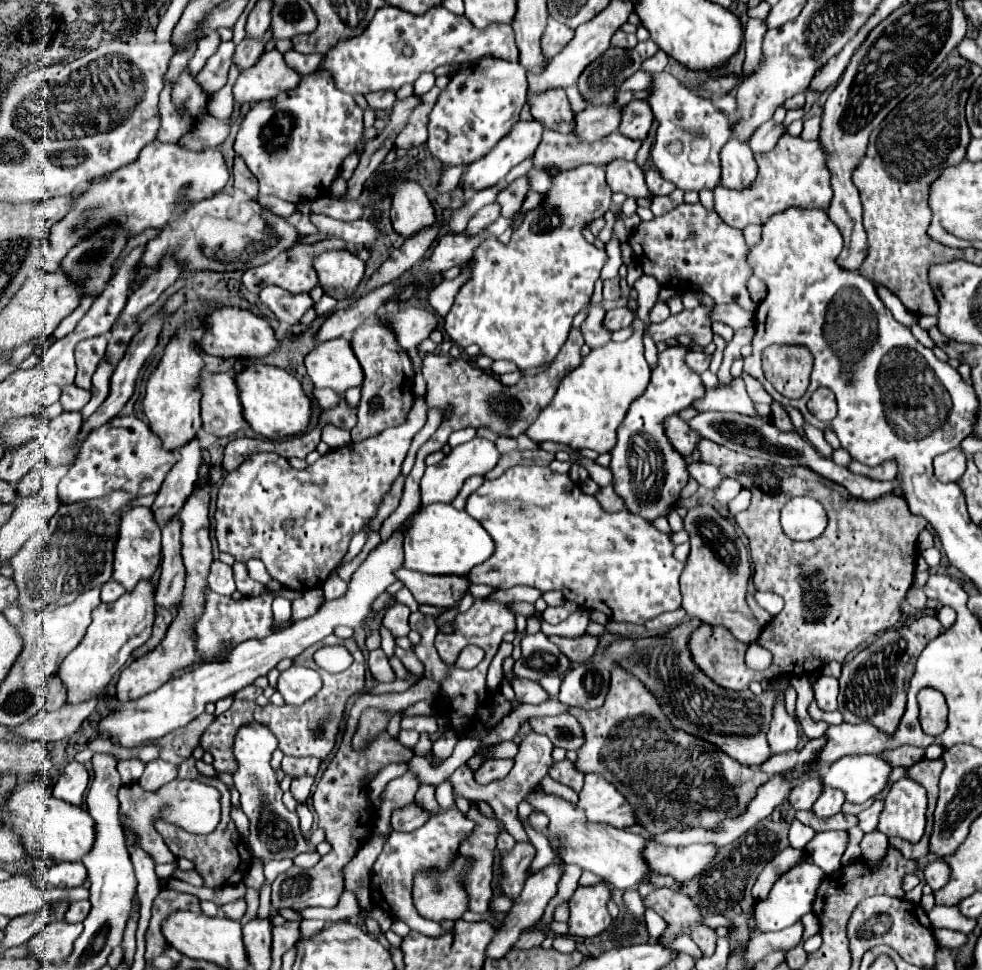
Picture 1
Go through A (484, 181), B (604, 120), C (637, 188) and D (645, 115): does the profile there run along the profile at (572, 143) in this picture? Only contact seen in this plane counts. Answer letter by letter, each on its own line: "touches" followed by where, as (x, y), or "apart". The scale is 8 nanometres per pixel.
A: touches (538, 143)
B: touches (593, 141)
C: touches (619, 158)
D: touches (629, 137)

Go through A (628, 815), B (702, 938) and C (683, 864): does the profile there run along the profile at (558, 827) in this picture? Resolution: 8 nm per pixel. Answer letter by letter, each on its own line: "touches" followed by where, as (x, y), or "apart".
A: touches (597, 823)
B: touches (668, 888)
C: touches (657, 870)

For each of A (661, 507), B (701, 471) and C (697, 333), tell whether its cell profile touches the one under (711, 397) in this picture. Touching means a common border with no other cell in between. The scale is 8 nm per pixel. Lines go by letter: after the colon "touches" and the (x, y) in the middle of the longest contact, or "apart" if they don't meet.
A: touches (698, 398)
B: apart
C: apart

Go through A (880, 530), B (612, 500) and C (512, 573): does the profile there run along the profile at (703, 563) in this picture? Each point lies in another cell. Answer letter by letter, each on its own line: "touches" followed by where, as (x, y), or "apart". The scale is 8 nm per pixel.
A: touches (747, 647)
B: apart
C: touches (679, 585)

